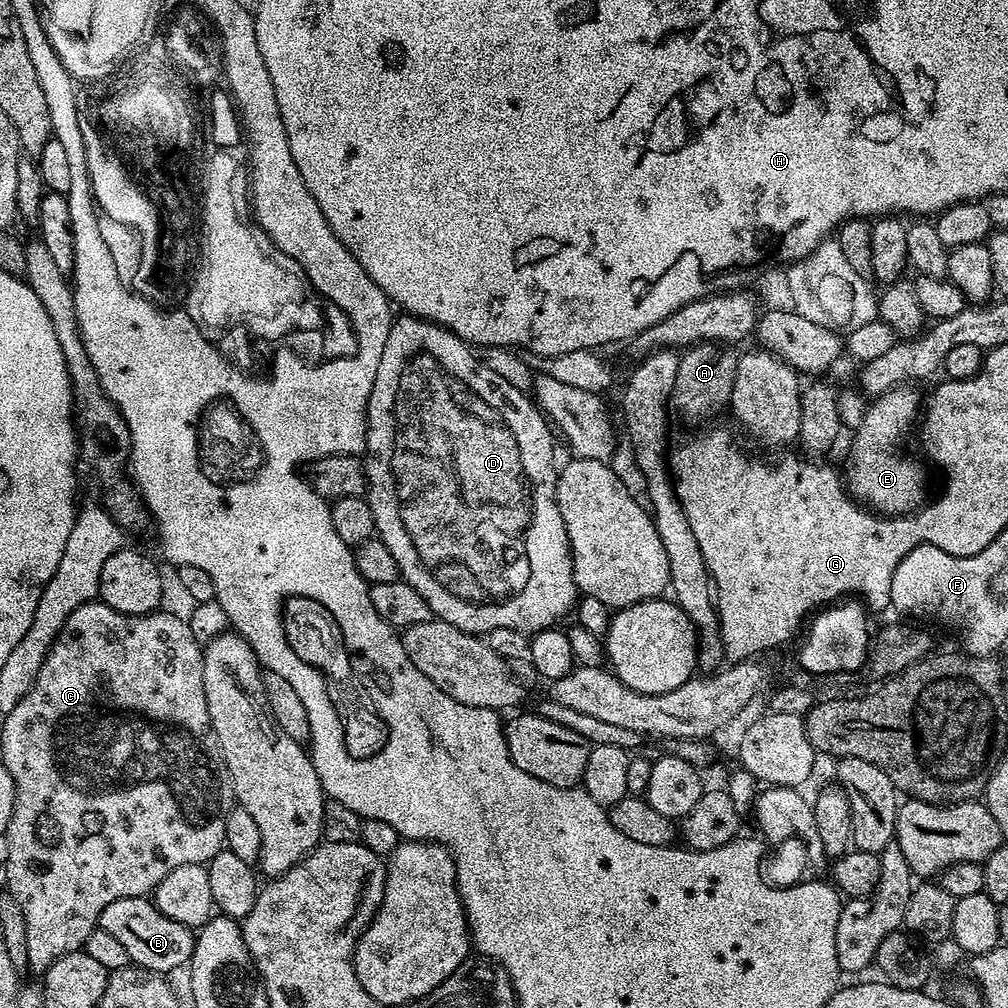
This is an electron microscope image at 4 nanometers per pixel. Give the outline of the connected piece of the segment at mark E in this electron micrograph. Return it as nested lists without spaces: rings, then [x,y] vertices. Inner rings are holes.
[[[901,386],[899,388],[891,388],[889,392],[886,394],[882,394],[881,396],[875,397],[869,403],[868,409],[866,410],[866,414],[862,418],[862,426],[858,426],[854,430],[854,435],[856,436],[852,440],[852,457],[848,460],[848,472],[846,471],[846,488],[850,493],[853,500],[864,505],[865,508],[877,513],[883,514],[885,517],[891,518],[894,516],[907,516],[908,513],[916,511],[917,508],[921,507],[925,503],[926,495],[924,496],[924,468],[919,464],[916,460],[911,460],[908,456],[903,456],[900,453],[900,439],[903,438],[904,435],[907,434],[908,431],[913,431],[914,425],[917,423],[918,417],[922,412],[922,396],[919,396],[918,393],[915,392],[915,387],[912,386]]]

